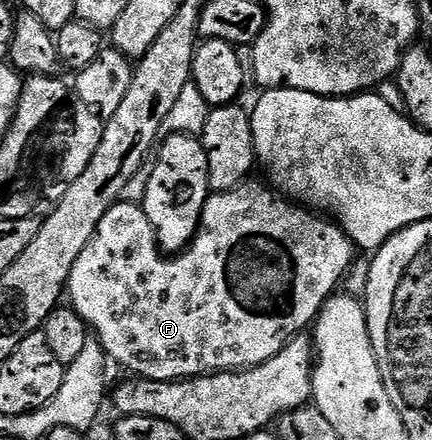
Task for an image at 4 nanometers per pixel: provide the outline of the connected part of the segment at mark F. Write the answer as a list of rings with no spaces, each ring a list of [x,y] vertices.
[[[245,183],[225,193],[212,193],[204,205],[195,239],[183,253],[175,255],[165,255],[162,252],[150,227],[150,219],[146,219],[139,204],[117,203],[110,207],[110,211],[106,211],[106,215],[102,215],[102,223],[98,223],[96,233],[90,243],[86,243],[82,255],[78,255],[78,263],[74,263],[70,271],[66,297],[71,308],[76,309],[78,315],[82,315],[89,330],[99,339],[104,352],[115,364],[117,361],[122,368],[129,369],[132,372],[129,374],[145,381],[182,381],[189,377],[207,377],[209,373],[235,373],[241,369],[253,369],[256,365],[274,359],[274,355],[286,348],[293,337],[303,334],[304,328],[307,325],[309,328],[319,317],[328,298],[337,292],[336,284],[339,286],[345,280],[354,264],[354,246],[352,240],[344,234],[344,230],[331,220],[317,215],[311,208],[293,203],[275,188],[267,184],[252,184]]]

